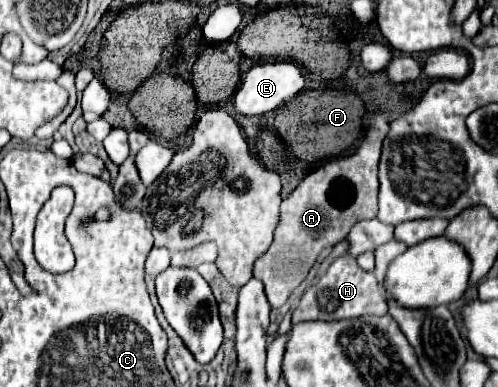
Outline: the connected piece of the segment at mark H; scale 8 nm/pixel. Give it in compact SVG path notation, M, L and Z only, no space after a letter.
M350 255L339 257L330 265L326 275L322 275L300 299L300 305L294 309L292 323L304 321L334 321L334 319L354 319L368 313L384 315L386 301L382 291L378 289L374 273L364 273L356 259Z

